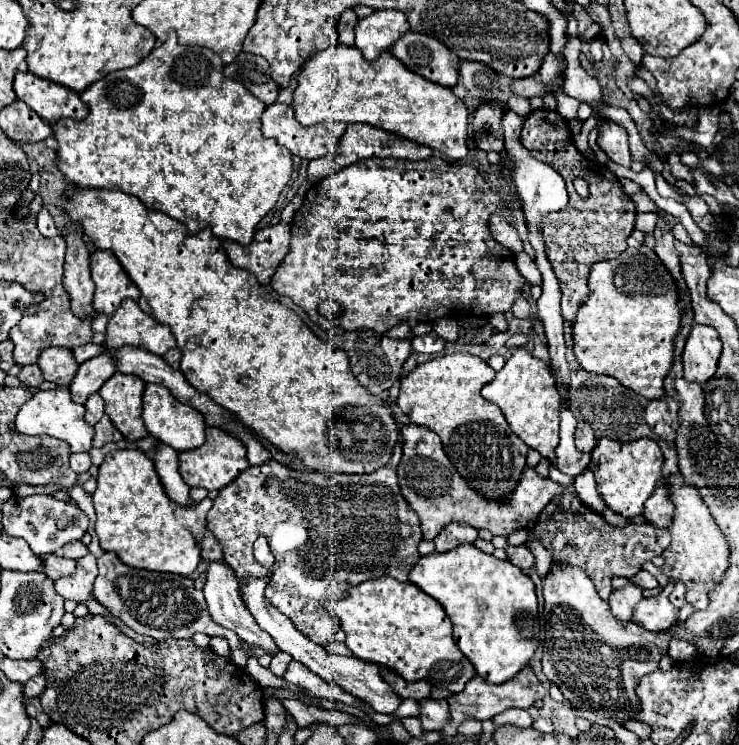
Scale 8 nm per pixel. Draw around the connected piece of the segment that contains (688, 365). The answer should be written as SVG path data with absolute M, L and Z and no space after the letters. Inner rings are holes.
M694 325L686 337L686 345L682 351L684 379L694 383L708 383L716 373L718 357L722 351L722 341L718 331L710 325Z

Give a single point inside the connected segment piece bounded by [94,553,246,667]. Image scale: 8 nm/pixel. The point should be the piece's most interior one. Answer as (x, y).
(161, 605)

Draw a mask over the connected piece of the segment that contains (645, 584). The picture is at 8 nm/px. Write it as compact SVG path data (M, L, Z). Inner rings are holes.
M640 571L638 575L634 575L634 577L632 577L632 581L634 581L634 583L638 583L642 589L654 589L654 587L658 587L656 577L652 577L648 571Z

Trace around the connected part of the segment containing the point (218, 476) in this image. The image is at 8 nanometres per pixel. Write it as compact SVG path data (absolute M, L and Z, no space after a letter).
M206 427L204 445L196 449L180 451L178 459L180 459L180 475L184 483L190 487L204 487L208 491L226 487L248 467L246 447L238 439L232 439L232 435L228 435L226 431L220 431L218 427Z

